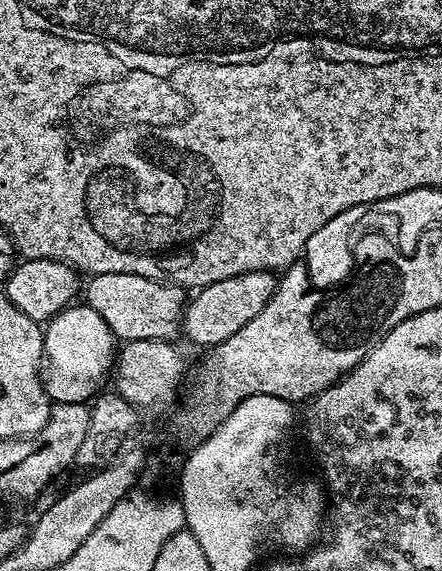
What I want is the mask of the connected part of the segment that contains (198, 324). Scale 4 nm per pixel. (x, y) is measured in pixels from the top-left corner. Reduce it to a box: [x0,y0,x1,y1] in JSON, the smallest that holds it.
[181,271,276,346]

